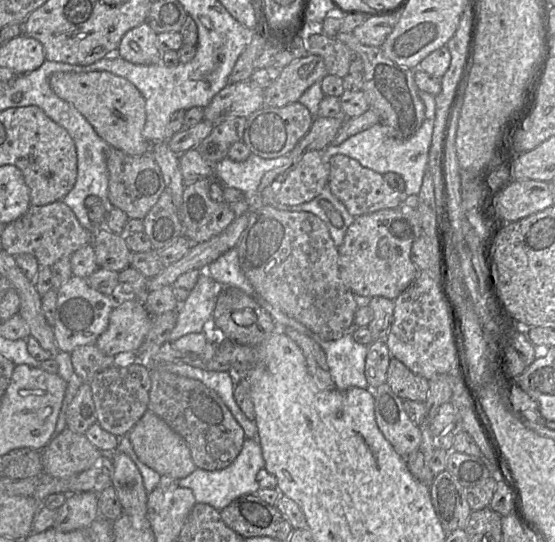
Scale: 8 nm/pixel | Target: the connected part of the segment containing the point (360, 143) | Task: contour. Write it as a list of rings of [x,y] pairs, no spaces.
[[[425,119],[414,135],[406,140],[398,140],[389,136],[388,127],[379,123],[349,137],[339,145],[333,143],[328,145],[324,152],[330,158],[337,154],[348,156],[357,160],[362,166],[380,174],[397,173],[405,182],[405,194],[407,196],[418,195],[428,167],[433,129],[434,120]]]

